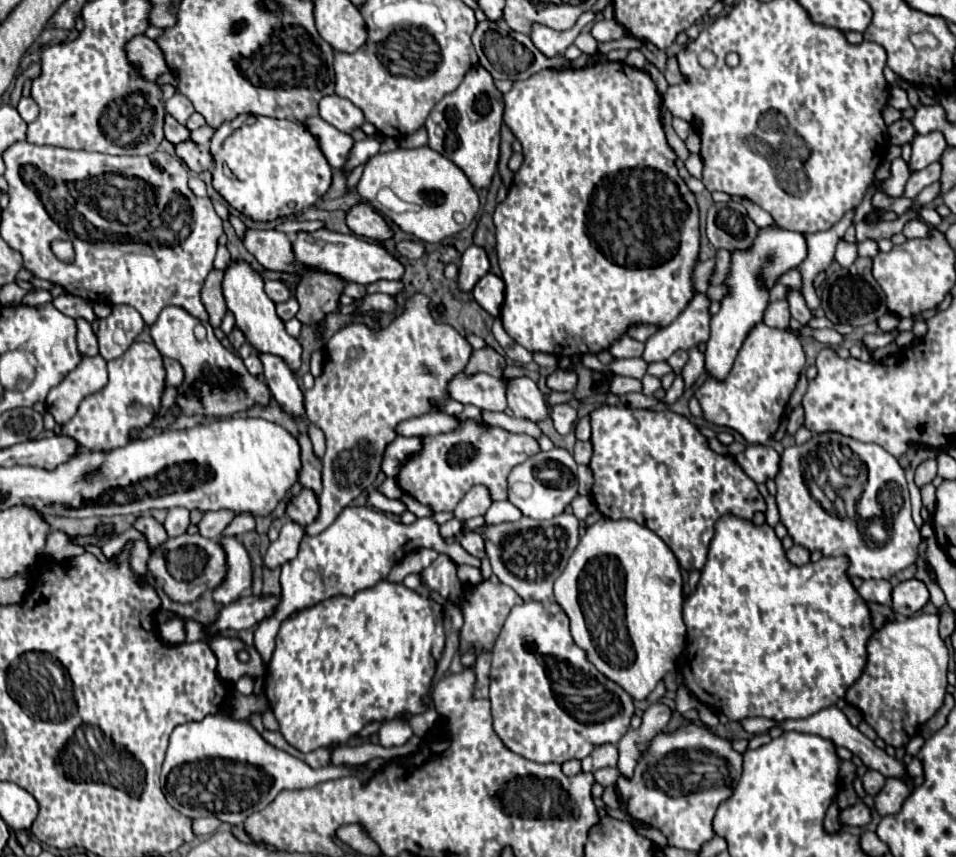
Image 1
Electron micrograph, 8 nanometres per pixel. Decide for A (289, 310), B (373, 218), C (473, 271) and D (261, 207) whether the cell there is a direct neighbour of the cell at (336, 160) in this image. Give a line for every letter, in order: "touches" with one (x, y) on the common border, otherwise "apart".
A: apart
B: apart
C: apart
D: touches (318, 144)

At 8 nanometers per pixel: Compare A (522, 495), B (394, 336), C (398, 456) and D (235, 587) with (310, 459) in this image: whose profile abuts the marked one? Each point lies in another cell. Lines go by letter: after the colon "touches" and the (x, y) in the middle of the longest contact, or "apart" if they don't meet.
A: apart
B: touches (321, 477)
C: apart
D: apart

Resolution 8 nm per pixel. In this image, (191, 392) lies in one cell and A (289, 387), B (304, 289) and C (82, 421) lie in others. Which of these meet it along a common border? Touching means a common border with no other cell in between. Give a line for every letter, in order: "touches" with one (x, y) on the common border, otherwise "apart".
A: touches (268, 388)
B: apart
C: touches (157, 349)

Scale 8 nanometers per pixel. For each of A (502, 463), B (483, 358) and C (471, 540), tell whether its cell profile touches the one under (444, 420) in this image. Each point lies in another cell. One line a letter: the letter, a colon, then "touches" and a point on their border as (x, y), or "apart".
A: touches (442, 431)
B: apart
C: apart

